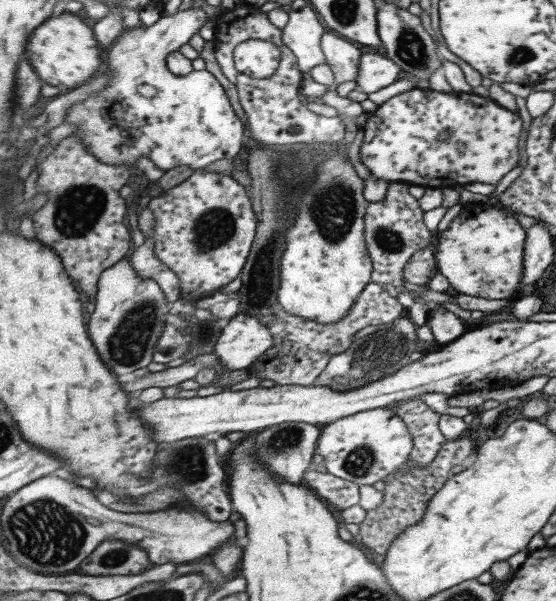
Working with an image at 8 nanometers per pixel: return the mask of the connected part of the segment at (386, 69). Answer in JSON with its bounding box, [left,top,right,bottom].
[357,53,404,93]

